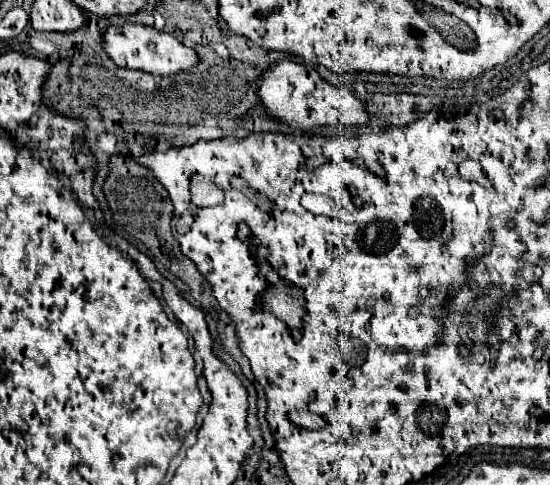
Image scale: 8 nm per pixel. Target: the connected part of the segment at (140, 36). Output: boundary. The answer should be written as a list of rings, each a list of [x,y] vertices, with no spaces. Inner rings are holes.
[[[125,23],[125,25],[111,25],[103,33],[103,51],[109,59],[123,69],[141,69],[155,75],[173,75],[177,71],[191,69],[197,63],[197,55],[191,47],[179,43],[167,33],[157,31],[149,25],[139,23]]]

